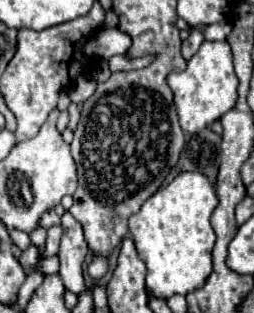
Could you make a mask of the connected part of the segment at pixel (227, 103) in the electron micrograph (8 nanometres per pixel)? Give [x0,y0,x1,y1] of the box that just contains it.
[167,41,237,133]

